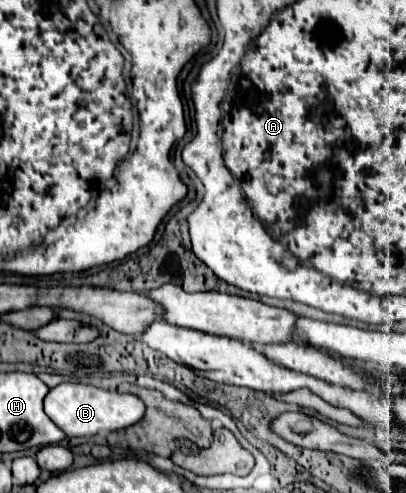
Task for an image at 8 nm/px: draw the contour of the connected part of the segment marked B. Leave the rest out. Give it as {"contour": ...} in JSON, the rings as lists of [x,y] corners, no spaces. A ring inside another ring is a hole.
{"contour":[[[61,383],[45,397],[45,413],[67,437],[91,437],[101,431],[117,431],[131,427],[145,415],[145,405],[135,395],[123,395],[117,391],[105,391],[83,383]]]}

